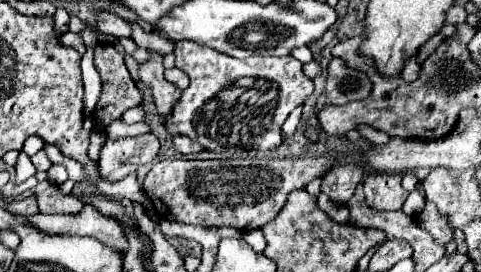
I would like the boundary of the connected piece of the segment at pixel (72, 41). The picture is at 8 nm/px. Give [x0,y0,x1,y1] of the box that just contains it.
[62,31,86,55]

